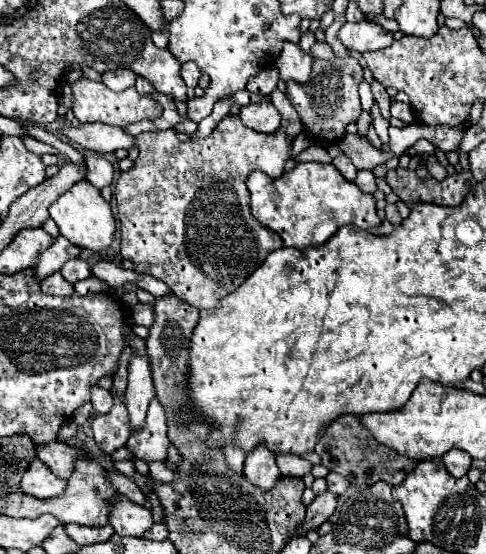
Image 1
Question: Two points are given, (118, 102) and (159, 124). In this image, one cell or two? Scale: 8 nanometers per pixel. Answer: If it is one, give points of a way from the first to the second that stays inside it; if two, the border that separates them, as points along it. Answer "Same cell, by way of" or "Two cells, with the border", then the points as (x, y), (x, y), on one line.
Two cells, with the border (126, 128), (133, 123), (157, 119), (157, 117), (162, 115), (163, 108), (151, 96)

